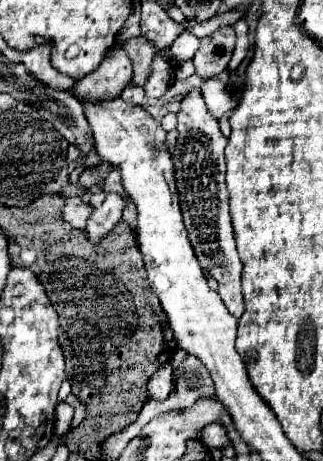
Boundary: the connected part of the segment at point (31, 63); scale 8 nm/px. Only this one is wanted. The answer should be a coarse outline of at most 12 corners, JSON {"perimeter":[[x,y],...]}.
{"perimeter":[[49,43],[23,51],[25,69],[57,91],[73,91],[77,79],[49,65]]}

